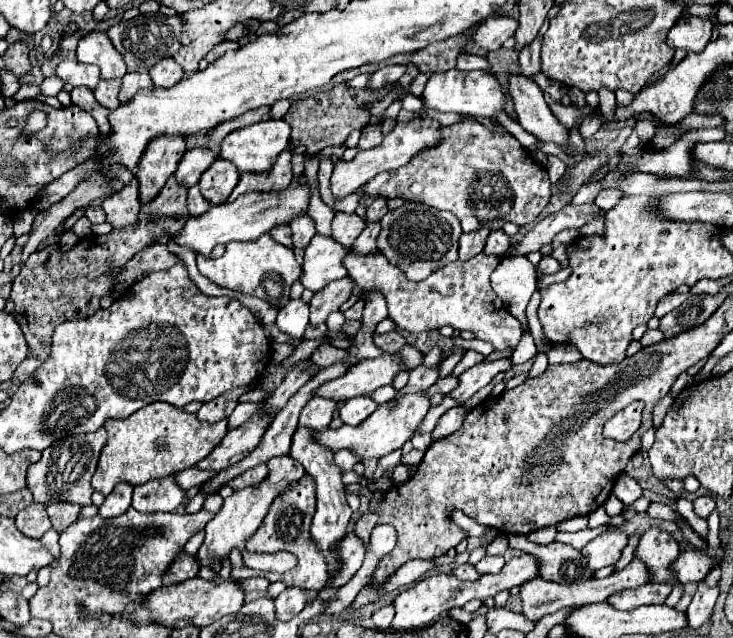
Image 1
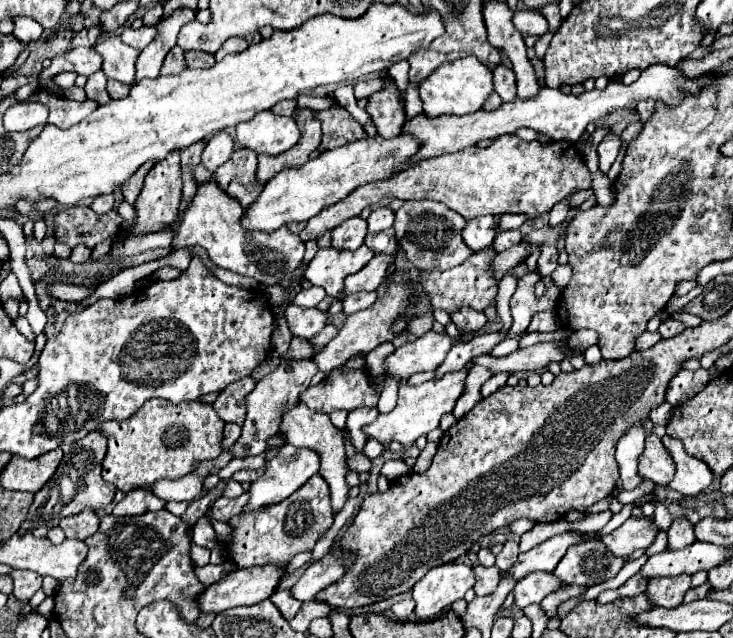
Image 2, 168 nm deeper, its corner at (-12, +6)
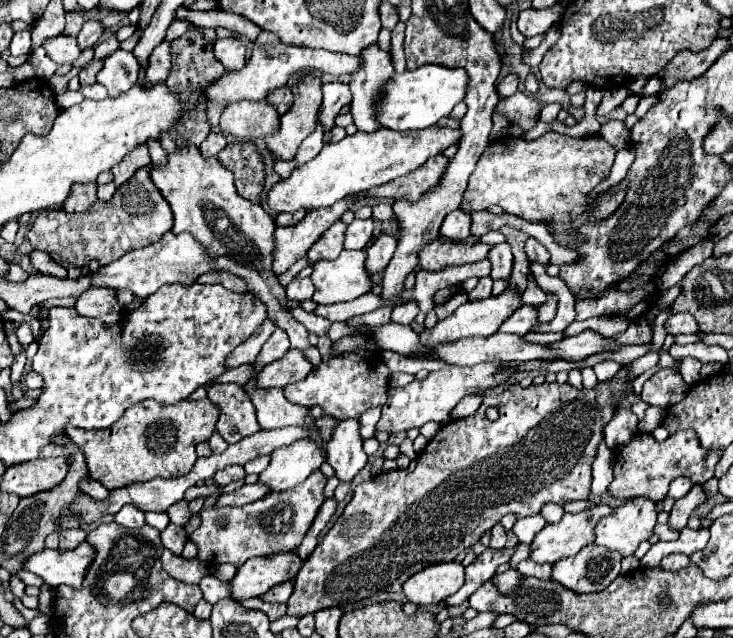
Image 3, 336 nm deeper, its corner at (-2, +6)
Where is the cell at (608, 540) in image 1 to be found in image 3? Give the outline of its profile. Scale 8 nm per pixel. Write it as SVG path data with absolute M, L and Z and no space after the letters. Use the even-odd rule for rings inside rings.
M634 498L602 518L596 526L596 544L632 556L640 542L652 536L656 526L656 506L648 498Z

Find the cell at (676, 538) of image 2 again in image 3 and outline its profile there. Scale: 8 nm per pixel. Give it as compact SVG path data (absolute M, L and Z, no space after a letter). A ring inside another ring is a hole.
M696 484L684 498L676 500L676 504L674 504L672 512L670 512L670 518L668 518L670 530L680 532L680 530L686 526L692 510L694 510L698 504L702 504L704 500L706 500L706 494L704 494L704 490L702 490L698 484Z

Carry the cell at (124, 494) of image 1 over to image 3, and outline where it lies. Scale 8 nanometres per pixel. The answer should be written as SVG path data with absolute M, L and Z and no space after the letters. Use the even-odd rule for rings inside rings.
M126 504L120 512L114 514L114 522L126 528L140 528L146 520L144 520L144 512L134 508L132 504Z

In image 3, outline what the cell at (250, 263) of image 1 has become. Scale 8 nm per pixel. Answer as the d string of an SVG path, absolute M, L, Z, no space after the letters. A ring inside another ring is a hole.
M198 148L174 152L168 156L164 168L150 168L150 178L174 212L174 234L190 232L212 258L228 256L256 272L272 270L276 224L260 204L252 204L238 196L232 180L234 176L222 168L218 158L204 160Z

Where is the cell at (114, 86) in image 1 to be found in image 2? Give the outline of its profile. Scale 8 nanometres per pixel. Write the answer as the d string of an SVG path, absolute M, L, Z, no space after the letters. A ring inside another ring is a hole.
M108 80L106 92L110 94L110 98L118 100L118 98L124 98L124 96L128 96L128 92L130 92L130 86L124 86L124 84L120 84L118 80Z

